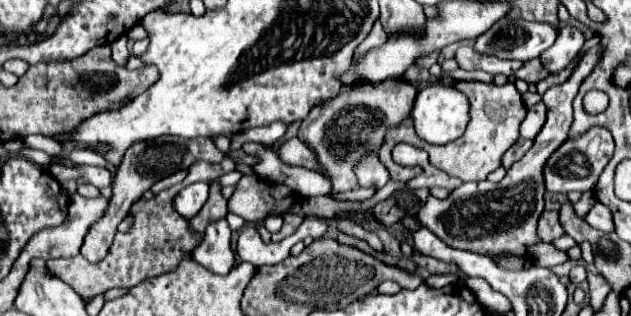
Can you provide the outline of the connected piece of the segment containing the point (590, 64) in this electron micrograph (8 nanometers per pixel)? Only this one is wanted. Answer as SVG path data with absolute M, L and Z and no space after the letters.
M600 44L592 46L572 72L572 76L546 90L542 96L542 102L548 108L548 120L544 128L534 138L532 148L520 158L512 168L506 172L502 182L494 184L488 180L482 182L466 182L460 188L452 190L446 200L438 200L434 196L428 198L428 202L420 208L418 218L422 224L432 230L442 242L446 242L452 248L470 250L476 254L502 254L512 252L516 256L526 254L526 244L540 242L536 236L536 222L540 212L544 210L544 164L552 152L556 152L562 142L568 138L568 128L572 126L572 100L578 94L580 84L586 80L586 76L596 68L600 62Z

